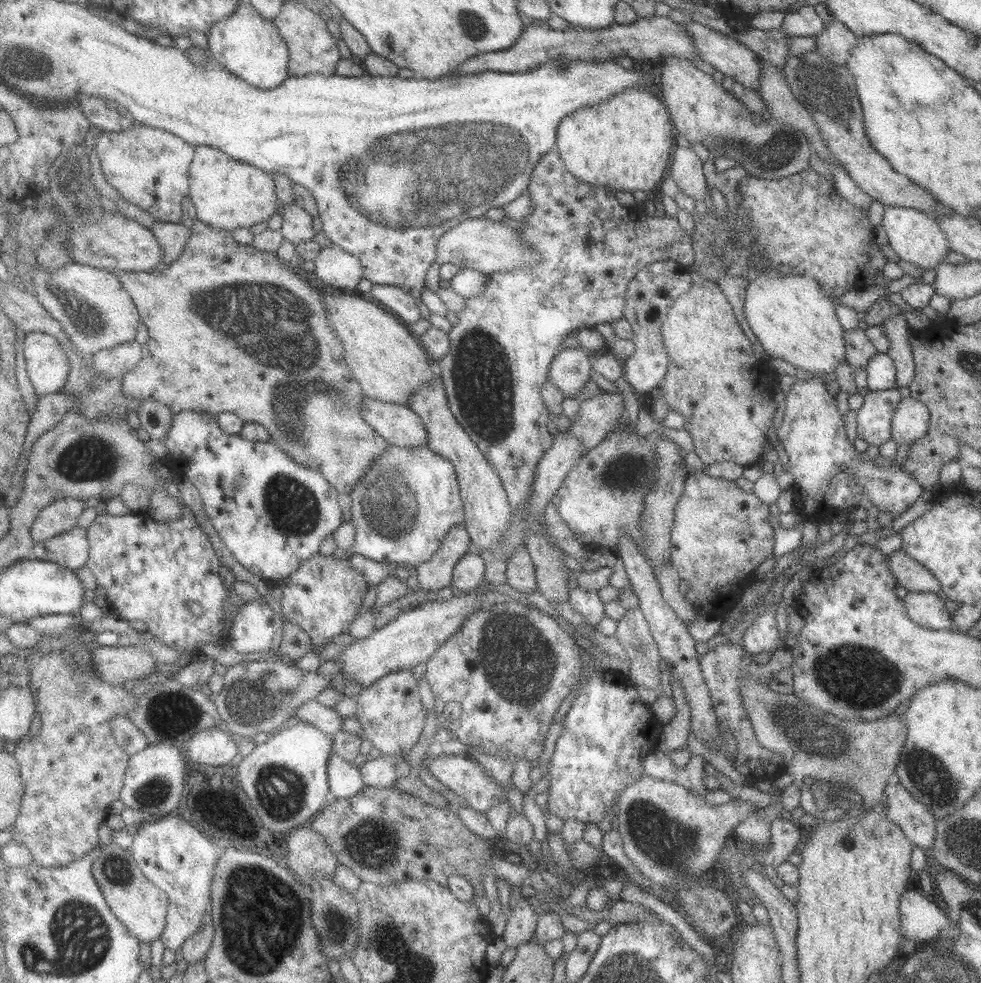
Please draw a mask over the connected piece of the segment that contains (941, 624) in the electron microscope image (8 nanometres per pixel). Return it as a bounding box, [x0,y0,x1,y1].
[903,592,954,630]

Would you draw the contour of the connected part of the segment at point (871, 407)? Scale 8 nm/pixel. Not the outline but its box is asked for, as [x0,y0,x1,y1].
[857,388,902,451]

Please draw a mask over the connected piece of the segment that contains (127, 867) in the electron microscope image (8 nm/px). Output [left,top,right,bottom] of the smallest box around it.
[94,843,171,943]

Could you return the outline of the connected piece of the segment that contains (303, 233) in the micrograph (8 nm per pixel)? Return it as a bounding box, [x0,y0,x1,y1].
[282,202,316,246]

